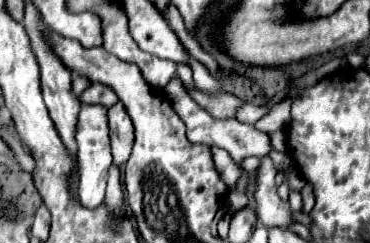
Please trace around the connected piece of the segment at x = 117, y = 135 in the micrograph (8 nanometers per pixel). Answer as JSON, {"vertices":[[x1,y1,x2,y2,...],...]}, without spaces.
{"vertices":[[121,102,113,104,107,110,107,118,109,118,111,148,113,148,113,164,121,166,129,160,129,154,133,148,133,124]]}

